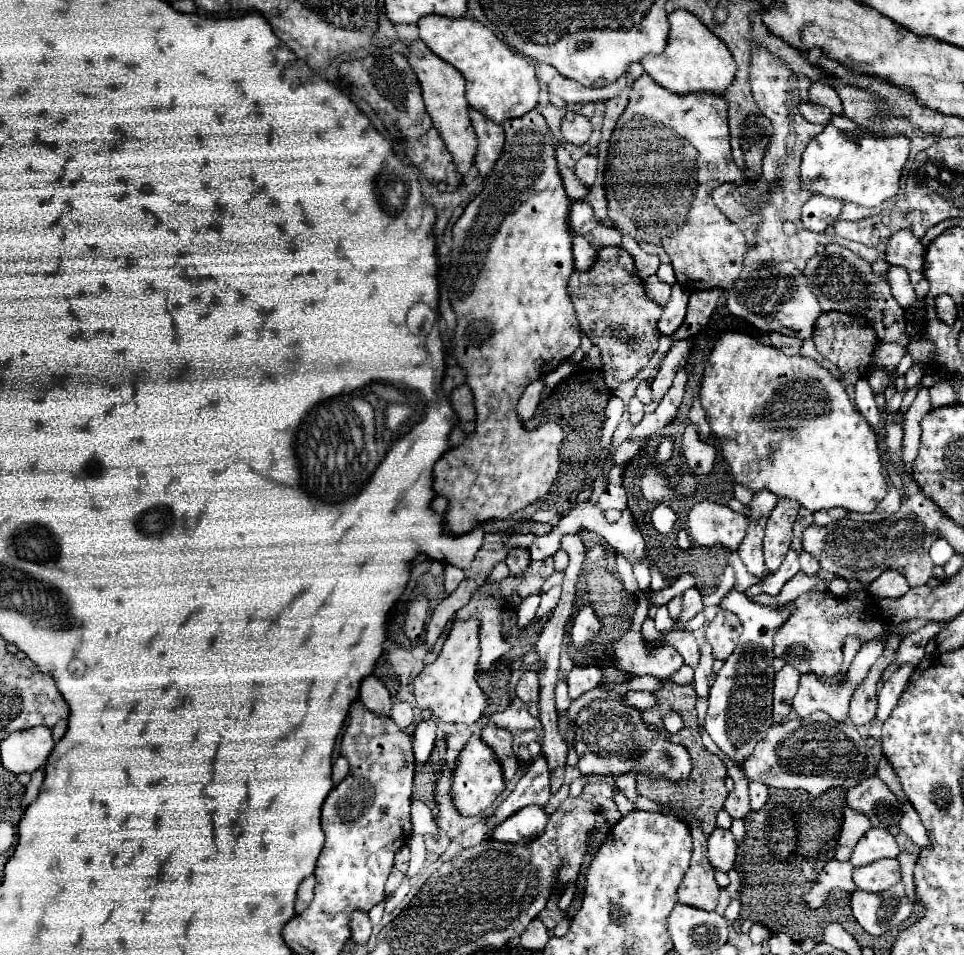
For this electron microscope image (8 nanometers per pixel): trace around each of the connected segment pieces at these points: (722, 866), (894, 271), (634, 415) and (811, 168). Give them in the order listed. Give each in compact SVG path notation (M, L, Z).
M715 829L707 837L707 855L709 855L711 867L723 873L731 871L735 867L735 857L737 857L737 845L731 831Z
M891 267L889 273L887 273L887 277L889 277L893 295L899 301L899 305L903 309L911 307L911 303L917 301L917 295L915 295L915 289L913 289L913 285L909 281L909 273L903 267Z
M633 397L629 403L629 419L633 423L639 423L643 419L643 411L645 411L645 405L637 397Z
M829 123L803 153L801 187L825 197L851 201L855 205L877 207L885 199L897 195L909 147L907 135L877 137L873 133L859 133L857 137L849 137L845 131L839 131Z

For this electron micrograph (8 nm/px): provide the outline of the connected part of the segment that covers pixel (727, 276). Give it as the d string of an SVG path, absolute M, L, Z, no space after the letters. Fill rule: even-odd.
M643 73L631 87L631 97L629 105L623 111L623 115L617 121L617 127L613 131L611 143L609 143L609 157L607 157L607 169L605 169L605 181L607 181L607 201L609 201L609 219L613 221L615 229L621 231L621 235L629 235L635 241L649 241L649 243L659 243L665 247L667 255L671 257L671 265L677 275L677 283L683 285L685 291L703 291L703 289L727 289L731 283L737 281L741 269L743 269L743 257L745 257L745 237L733 225L727 217L721 217L719 209L713 209L711 205L711 191L723 183L749 183L749 177L733 163L731 157L731 145L729 145L729 125L727 125L727 101L721 95L715 95L711 91L697 91L691 95L675 95L671 91L659 87L647 73Z

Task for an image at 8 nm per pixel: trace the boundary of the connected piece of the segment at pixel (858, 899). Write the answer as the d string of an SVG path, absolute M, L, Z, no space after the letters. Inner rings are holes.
M895 883L881 893L857 889L851 894L850 905L857 923L871 935L883 935L913 911L913 901L905 895L903 883Z

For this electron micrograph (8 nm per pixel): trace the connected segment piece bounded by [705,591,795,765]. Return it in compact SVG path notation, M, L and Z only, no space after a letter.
M735 593L727 595L721 603L721 609L735 613L743 625L743 633L731 657L723 663L721 671L715 675L715 681L709 691L709 711L705 717L705 731L715 741L715 745L735 763L741 765L755 749L759 741L765 739L767 729L771 727L771 701L773 701L773 635L775 631L791 617L795 611L793 601L785 605L757 605L745 595Z

